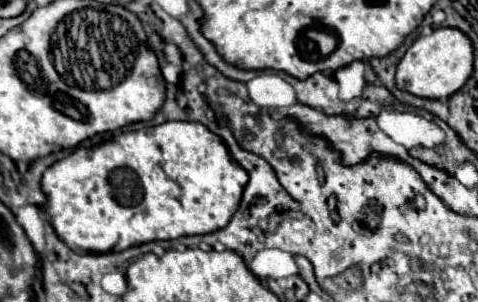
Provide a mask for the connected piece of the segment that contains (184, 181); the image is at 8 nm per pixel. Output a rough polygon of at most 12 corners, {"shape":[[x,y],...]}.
{"shape":[[201,122],[45,170],[71,250],[225,228],[247,172]]}

